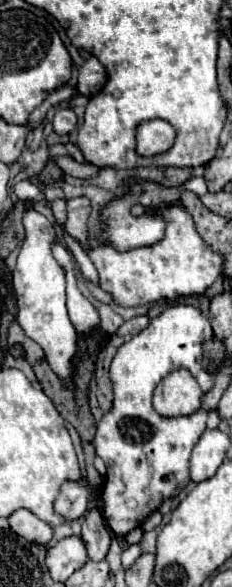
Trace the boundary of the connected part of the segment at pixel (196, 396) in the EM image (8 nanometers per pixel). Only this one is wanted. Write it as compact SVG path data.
M173 371L155 389L153 407L161 417L183 417L201 409L203 391L195 377L185 371Z

